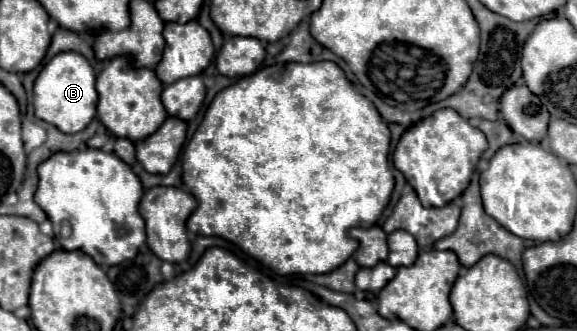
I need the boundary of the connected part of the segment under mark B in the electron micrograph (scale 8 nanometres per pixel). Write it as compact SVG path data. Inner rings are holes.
M75 51L57 53L35 79L33 87L33 105L35 117L55 125L61 133L79 133L83 131L97 111L97 89L95 89L95 71L93 65Z

